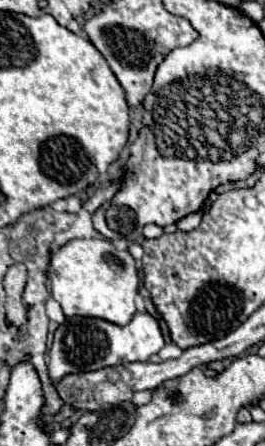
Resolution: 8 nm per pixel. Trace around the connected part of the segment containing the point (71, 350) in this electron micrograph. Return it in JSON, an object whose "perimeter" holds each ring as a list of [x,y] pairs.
{"perimeter":[[[136,312],[126,326],[110,324],[102,318],[74,316],[60,324],[54,334],[54,344],[48,352],[48,376],[52,382],[58,382],[66,374],[90,372],[130,362],[146,362],[152,354],[158,354],[162,346],[164,336],[160,330],[160,322],[148,312]]]}

